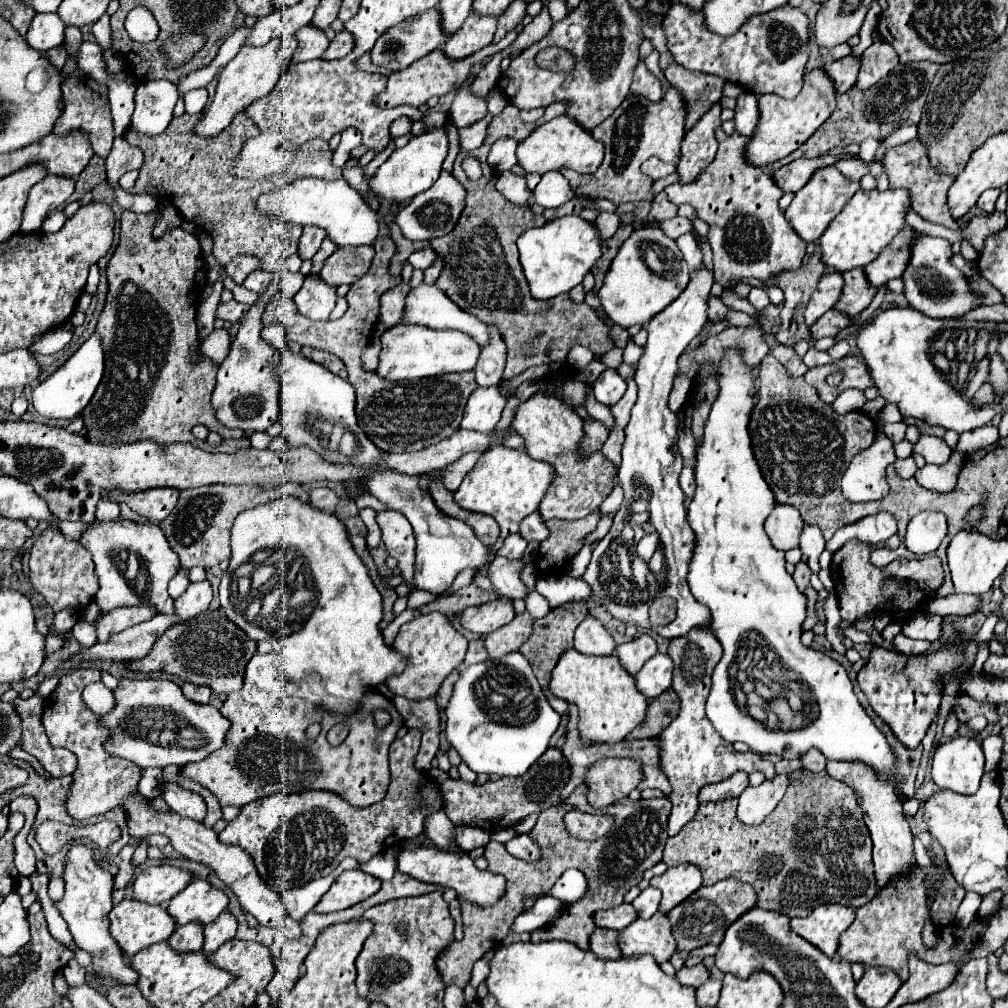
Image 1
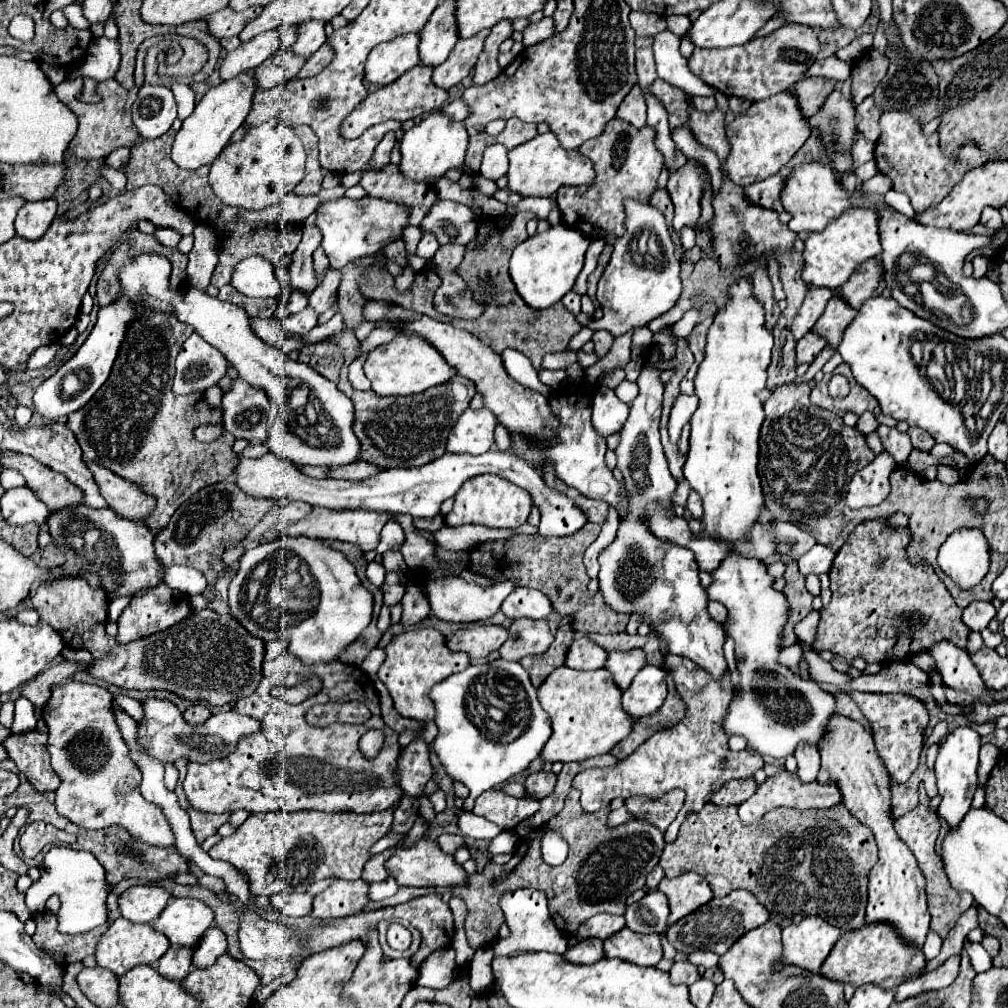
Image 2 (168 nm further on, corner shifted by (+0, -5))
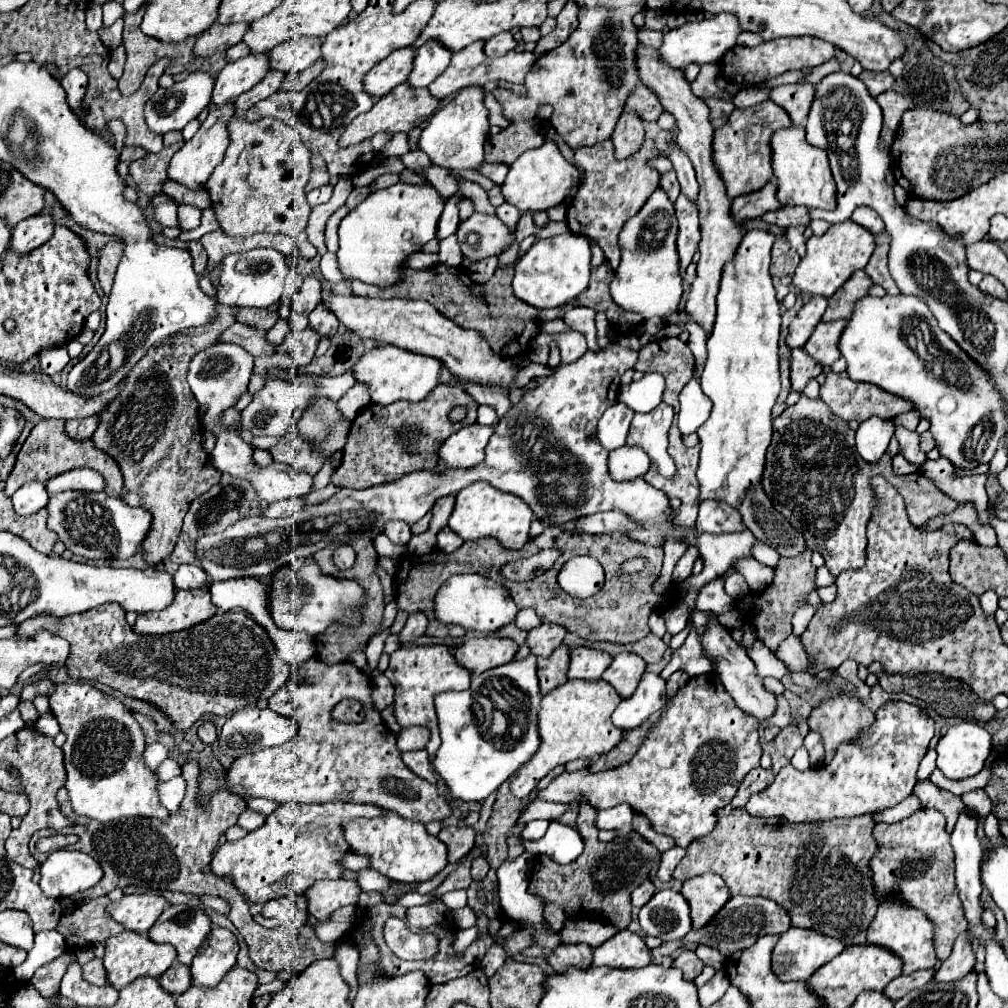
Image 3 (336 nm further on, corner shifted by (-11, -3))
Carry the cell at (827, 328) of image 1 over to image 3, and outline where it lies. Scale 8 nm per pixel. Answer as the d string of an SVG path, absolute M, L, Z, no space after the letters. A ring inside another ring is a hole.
M802 347L792 349L792 357L790 357L790 381L792 381L792 389L794 391L802 391L804 385L808 383L808 379L818 377L822 373L824 367L820 367L820 363L812 363L812 359L808 359L808 355L804 355Z

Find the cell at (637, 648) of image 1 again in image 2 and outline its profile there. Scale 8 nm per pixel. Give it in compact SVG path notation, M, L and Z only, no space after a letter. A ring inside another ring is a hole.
M641 649L633 651L611 651L605 663L605 669L611 673L615 685L625 691L637 671L645 665L645 655Z

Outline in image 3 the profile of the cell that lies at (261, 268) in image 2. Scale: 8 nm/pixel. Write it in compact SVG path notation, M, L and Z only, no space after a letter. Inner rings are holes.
M252 249L246 253L228 255L222 261L224 269L220 275L220 289L218 289L218 301L224 305L242 305L242 307L270 307L278 303L284 291L284 281L288 277L290 265L288 259L274 251L274 249ZM240 261L246 261L246 269L238 271L236 265Z

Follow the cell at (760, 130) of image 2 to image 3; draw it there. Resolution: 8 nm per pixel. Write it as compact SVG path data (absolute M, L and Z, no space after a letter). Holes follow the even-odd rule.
M764 101L754 107L734 109L728 123L714 133L714 163L726 183L726 193L730 199L738 195L758 191L772 181L772 147L770 139L778 129L792 125L790 115L776 103Z

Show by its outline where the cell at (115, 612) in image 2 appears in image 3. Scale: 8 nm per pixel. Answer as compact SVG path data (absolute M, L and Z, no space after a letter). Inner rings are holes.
M180 565L174 571L172 579L174 579L176 589L200 589L208 585L208 575L198 565Z

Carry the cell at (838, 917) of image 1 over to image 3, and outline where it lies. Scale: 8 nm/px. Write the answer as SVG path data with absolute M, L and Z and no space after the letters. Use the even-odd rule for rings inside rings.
M790 927L784 935L780 935L778 945L772 951L772 971L780 981L806 981L816 969L826 965L844 949L844 941L830 939L830 935L820 935L818 931Z

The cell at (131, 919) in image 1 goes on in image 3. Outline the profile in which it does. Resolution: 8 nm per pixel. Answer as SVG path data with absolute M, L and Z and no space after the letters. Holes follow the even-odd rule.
M122 931L120 935L114 935L112 939L104 941L106 955L104 955L104 967L108 971L108 981L112 987L118 991L132 983L140 975L150 975L150 977L160 977L176 959L176 949L170 943L152 943L148 935L136 933L136 931Z

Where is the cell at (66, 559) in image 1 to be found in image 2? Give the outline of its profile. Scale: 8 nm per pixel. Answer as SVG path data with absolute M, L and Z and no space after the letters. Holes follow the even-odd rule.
M57 579L55 583L45 583L39 585L37 593L31 597L33 609L39 613L39 619L47 625L51 625L65 641L65 645L71 645L73 649L87 649L93 655L93 665L87 669L87 673L95 679L107 681L111 685L117 685L121 689L165 689L171 691L189 703L201 703L205 701L207 705L231 705L237 699L249 697L255 693L261 677L263 677L263 641L253 637L235 617L219 615L213 609L203 609L199 613L191 613L185 617L185 621L179 621L177 625L159 631L155 635L143 637L141 641L131 641L127 645L119 645L115 637L107 635L105 625L107 625L107 607L109 599L105 593L89 589L89 585L83 579Z

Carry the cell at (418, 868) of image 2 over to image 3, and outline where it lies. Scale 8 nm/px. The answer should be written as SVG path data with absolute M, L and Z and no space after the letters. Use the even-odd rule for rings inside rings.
M386 813L380 819L348 821L348 825L344 825L344 837L354 853L368 855L372 867L394 881L430 881L448 865L446 845L438 837L430 835L424 823L404 819L396 813Z

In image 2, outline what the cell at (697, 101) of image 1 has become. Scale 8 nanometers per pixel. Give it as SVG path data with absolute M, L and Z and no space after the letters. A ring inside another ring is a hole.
M655 79L649 87L649 91L663 103L669 115L671 129L683 127L689 121L689 101L685 99L685 93L677 87L671 87L663 79Z

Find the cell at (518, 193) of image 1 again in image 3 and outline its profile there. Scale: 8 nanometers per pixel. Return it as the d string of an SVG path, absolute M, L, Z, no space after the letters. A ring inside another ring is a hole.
M466 87L462 89L450 103L446 103L440 111L432 115L428 125L424 127L418 149L424 151L434 165L456 169L456 171L478 171L484 163L484 141L488 137L488 111L482 103L484 89L482 87Z

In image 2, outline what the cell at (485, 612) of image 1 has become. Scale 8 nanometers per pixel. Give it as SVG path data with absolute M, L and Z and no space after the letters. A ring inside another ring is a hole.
M473 625L469 629L457 631L447 647L451 651L463 651L469 655L471 663L485 659L491 651L497 651L507 639L507 629L499 625Z

